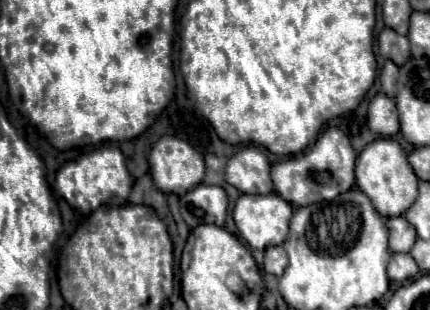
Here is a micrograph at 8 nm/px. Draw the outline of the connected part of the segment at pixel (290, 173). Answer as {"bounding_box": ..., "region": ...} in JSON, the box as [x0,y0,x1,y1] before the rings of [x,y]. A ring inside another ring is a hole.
{"bounding_box":[272,127,356,207],"region":[[[330,127],[318,137],[314,147],[272,165],[274,189],[282,199],[292,203],[294,207],[304,207],[310,203],[334,199],[342,191],[348,191],[354,185],[354,161],[356,153],[350,145],[348,135],[342,133],[338,127]]]}

